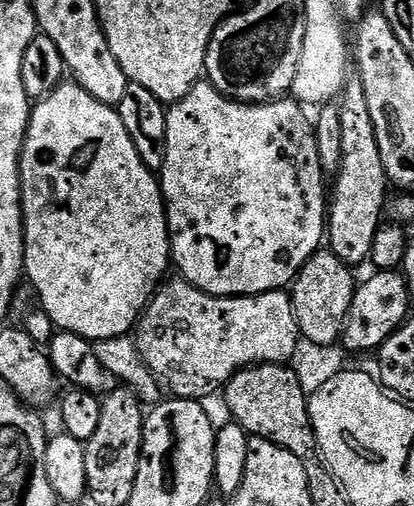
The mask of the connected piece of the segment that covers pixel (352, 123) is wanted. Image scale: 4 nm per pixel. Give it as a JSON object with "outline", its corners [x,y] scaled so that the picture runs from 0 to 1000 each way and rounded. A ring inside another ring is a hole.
{"outline":[[[845,138],[838,162],[816,198],[824,231],[826,316],[787,427],[787,474],[802,500],[848,526],[865,526],[896,508],[903,466],[923,445],[923,419],[932,415],[932,383],[942,354],[913,294],[911,265],[894,231],[882,168],[865,138]]]}

